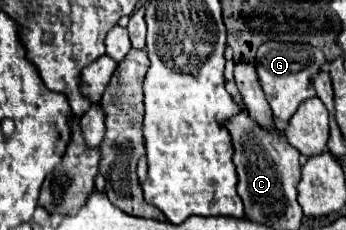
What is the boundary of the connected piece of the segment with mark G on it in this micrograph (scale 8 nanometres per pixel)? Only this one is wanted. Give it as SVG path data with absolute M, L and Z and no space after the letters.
M268 42L262 44L256 52L256 72L262 84L262 90L266 94L266 100L280 120L290 120L296 112L298 104L306 98L312 98L316 94L312 86L314 74L324 66L324 54L308 44L284 44L284 42Z

